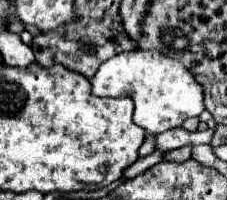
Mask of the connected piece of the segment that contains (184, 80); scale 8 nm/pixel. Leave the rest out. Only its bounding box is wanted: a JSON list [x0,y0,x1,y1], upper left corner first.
[90,50,204,134]

